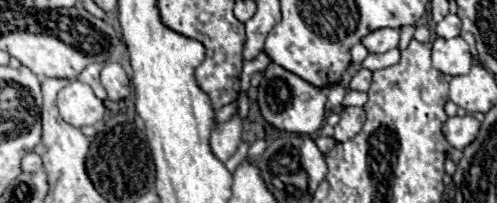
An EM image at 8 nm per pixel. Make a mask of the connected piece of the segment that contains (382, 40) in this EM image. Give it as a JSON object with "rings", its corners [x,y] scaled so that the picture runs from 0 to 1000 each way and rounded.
{"rings":[[[761,143],[761,153],[740,163],[728,192],[728,212],[736,222],[736,241],[744,261],[777,261],[777,251],[801,232],[801,202],[805,202],[801,143]]]}

